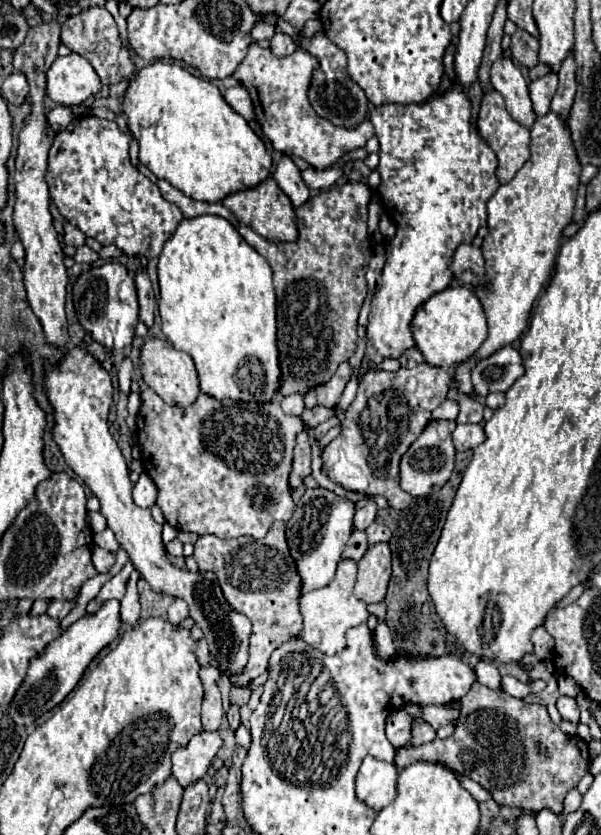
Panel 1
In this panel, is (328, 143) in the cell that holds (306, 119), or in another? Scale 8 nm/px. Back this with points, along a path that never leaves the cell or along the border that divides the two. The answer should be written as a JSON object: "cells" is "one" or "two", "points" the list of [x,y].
{"cells":"one","points":[[318,137]]}

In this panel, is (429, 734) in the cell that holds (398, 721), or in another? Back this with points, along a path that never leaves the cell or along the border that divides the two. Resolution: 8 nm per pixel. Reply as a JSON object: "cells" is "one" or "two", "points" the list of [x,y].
{"cells":"two","points":[[403,709],[406,710],[406,712],[408,712],[413,721],[411,739],[410,742],[406,745],[406,747]]}

